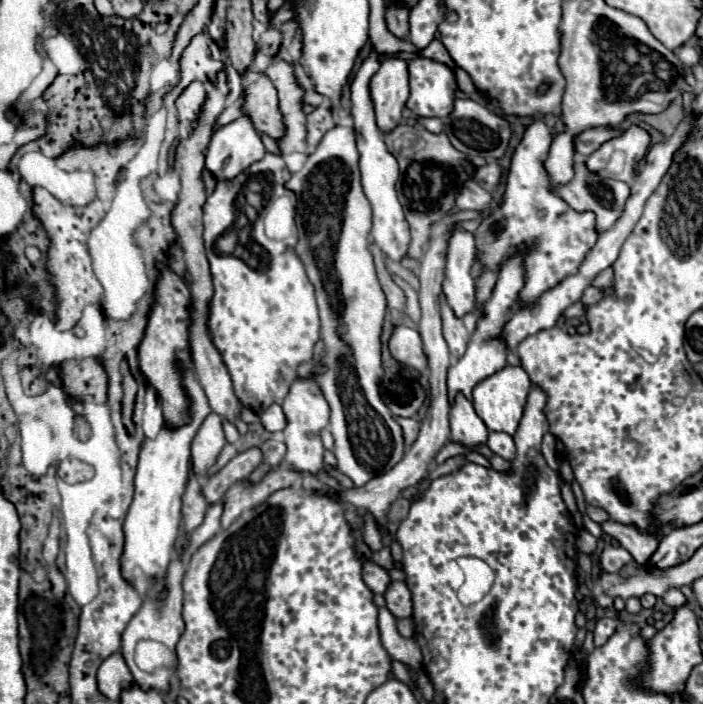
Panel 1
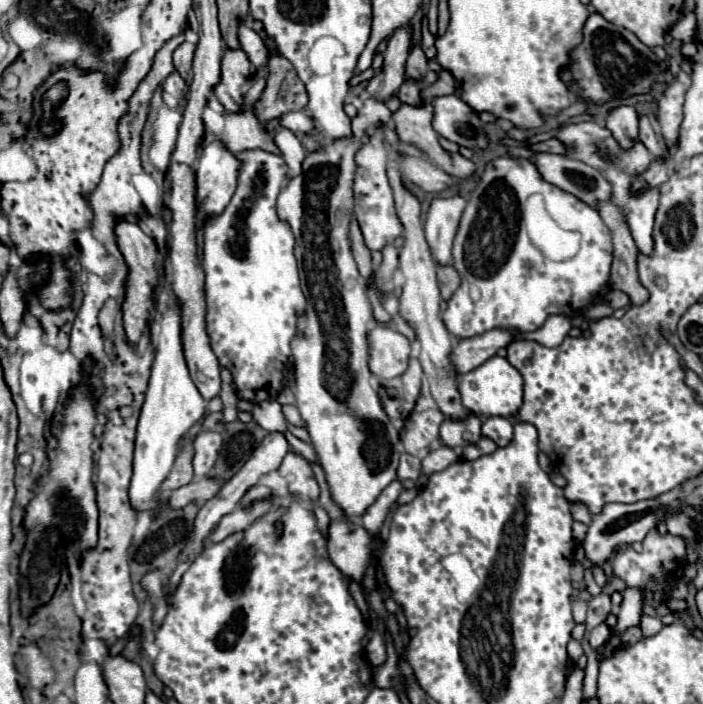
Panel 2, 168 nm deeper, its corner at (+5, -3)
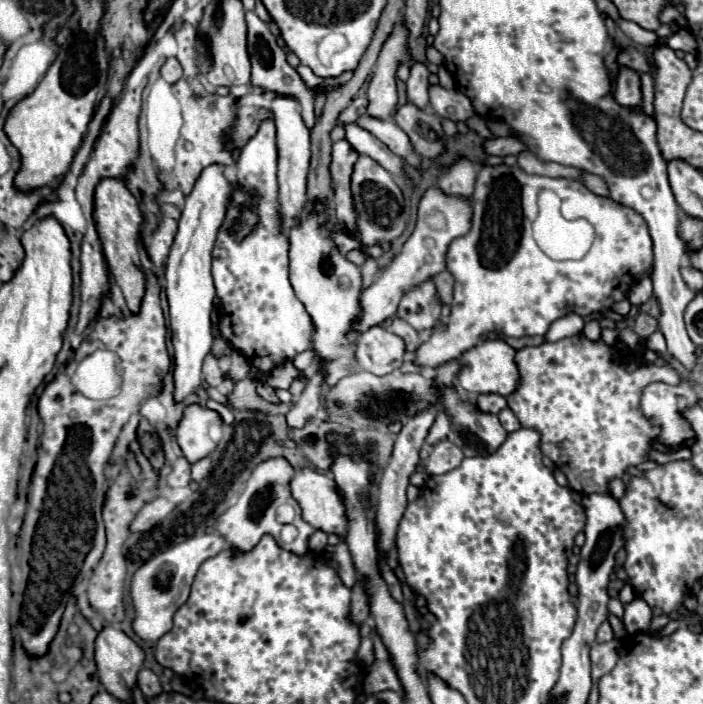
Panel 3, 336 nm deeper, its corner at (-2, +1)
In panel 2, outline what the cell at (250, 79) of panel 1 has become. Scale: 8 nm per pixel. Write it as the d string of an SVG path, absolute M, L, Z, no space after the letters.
M225 49L221 61L221 83L213 91L229 113L241 113L245 109L243 93L247 91L251 79L251 63L245 51Z

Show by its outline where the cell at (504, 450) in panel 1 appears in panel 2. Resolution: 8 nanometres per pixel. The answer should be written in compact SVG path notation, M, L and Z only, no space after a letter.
M501 417L485 419L481 425L481 435L495 441L497 447L507 447L509 441L513 439L513 421Z

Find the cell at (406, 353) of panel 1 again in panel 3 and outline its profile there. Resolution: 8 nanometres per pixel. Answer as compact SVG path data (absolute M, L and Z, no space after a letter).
M376 325L360 335L356 343L356 365L374 375L388 375L402 365L404 341Z

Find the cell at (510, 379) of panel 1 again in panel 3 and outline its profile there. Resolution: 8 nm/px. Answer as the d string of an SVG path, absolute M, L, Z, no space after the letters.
M488 339L488 341L474 345L458 359L458 365L460 365L460 371L456 377L458 385L470 393L498 393L498 395L508 397L516 389L516 383L518 383L514 355L516 355L516 351L502 339L498 339L498 341Z

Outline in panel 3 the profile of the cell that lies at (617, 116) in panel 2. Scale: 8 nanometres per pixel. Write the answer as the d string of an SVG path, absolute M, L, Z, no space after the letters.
M620 67L616 85L614 85L614 97L624 107L636 107L642 101L640 93L640 75L638 71L630 67Z

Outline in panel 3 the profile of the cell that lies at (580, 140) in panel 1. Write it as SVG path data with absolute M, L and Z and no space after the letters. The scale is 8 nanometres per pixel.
M494 137L494 139L486 139L482 147L484 147L486 155L498 155L498 157L518 155L520 151L527 150L527 147L524 147L516 137Z

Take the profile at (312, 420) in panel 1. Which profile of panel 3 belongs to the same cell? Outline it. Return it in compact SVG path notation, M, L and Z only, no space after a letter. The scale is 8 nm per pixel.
M304 469L304 471L296 473L292 479L292 495L302 509L302 519L306 523L310 523L314 529L320 529L324 533L334 533L340 539L346 537L346 533L348 533L346 507L342 503L342 495L332 477L326 477L326 473L316 471L316 469Z

